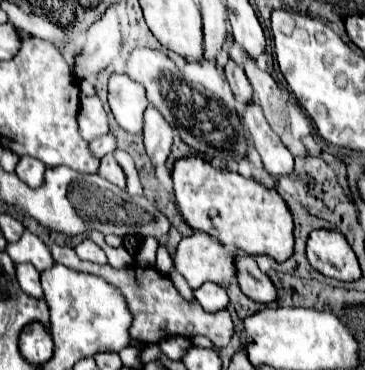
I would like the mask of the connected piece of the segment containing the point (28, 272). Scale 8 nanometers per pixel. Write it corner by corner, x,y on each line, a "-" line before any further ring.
17,264
17,280
21,288
33,296
33,298
43,298
41,282
39,282
39,272
31,264

